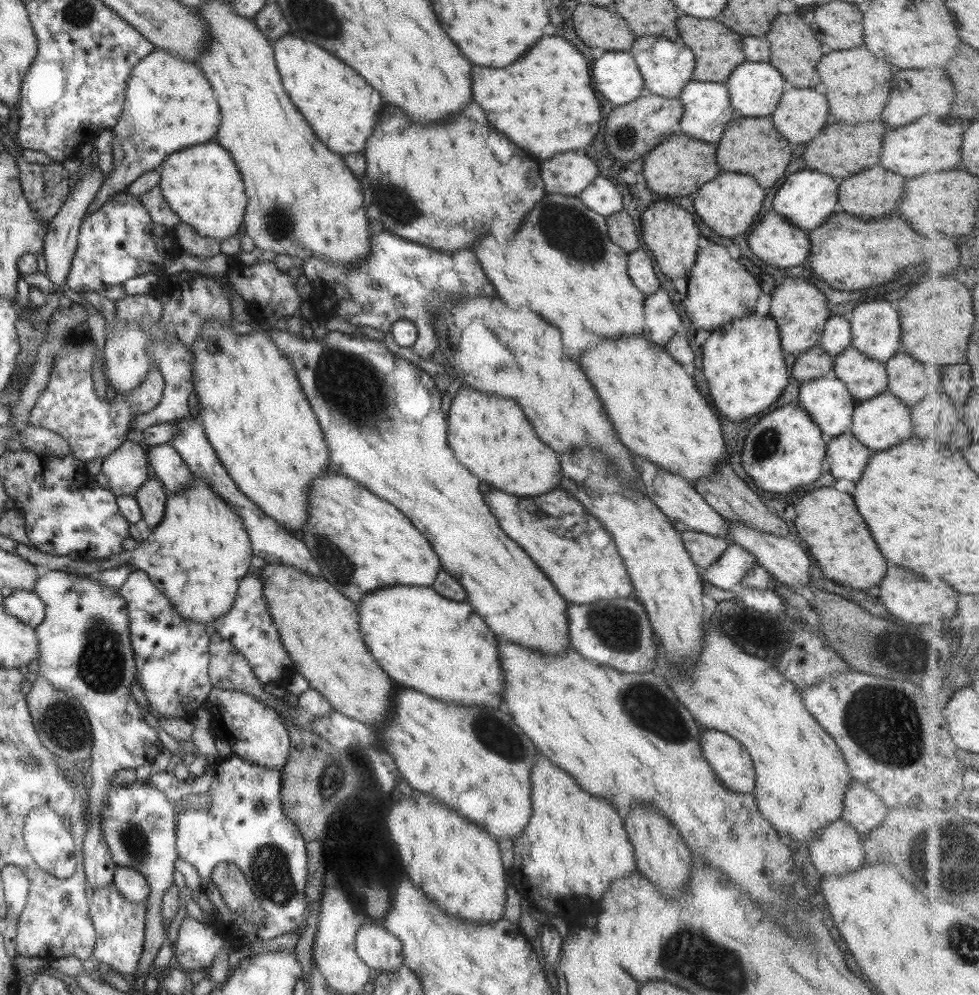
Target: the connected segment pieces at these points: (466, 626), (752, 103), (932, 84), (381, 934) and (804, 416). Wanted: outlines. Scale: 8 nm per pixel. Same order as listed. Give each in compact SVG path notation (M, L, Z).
M389 586L369 592L356 603L357 623L363 643L371 657L398 686L413 688L441 702L457 702L463 706L481 706L485 711L507 713L501 703L503 673L497 660L497 642L483 620L475 616L469 604L441 598L431 588L421 586Z
M745 60L731 70L723 85L741 117L761 118L775 110L786 83L769 62Z
M893 66L891 72L893 72L895 86L891 88L887 104L881 112L881 116L885 120L885 128L889 128L889 130L909 124L909 120L915 120L923 114L931 114L931 116L949 114L953 104L957 102L957 92L945 70L897 70Z
M367 921L359 923L355 933L355 952L369 968L377 972L393 973L402 965L401 942L375 921L373 924L367 924Z
M791 402L773 410L769 416L763 416L749 430L741 452L741 466L761 490L785 494L795 490L796 486L807 486L819 478L825 450L819 427L805 409L797 402Z

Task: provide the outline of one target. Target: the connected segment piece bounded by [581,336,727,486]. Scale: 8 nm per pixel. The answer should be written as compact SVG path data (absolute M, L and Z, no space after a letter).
M619 336L615 340L603 340L587 348L581 356L581 368L591 383L597 398L607 412L607 418L618 434L619 442L631 455L641 456L653 462L657 468L684 478L691 486L699 478L713 474L715 464L727 459L725 442L721 438L721 424L696 388L691 375L671 358L664 347L655 346L642 336Z

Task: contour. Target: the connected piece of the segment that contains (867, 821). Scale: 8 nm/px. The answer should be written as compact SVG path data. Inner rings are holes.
M851 780L843 794L841 816L858 834L867 834L877 828L885 818L886 806L874 792L863 784Z

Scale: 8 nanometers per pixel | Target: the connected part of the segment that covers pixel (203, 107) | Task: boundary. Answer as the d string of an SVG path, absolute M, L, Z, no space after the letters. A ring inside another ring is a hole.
M153 49L143 56L125 79L123 106L112 134L111 171L101 180L98 192L86 212L107 202L114 192L125 191L144 172L159 168L166 156L196 144L214 141L219 126L219 108L215 92L201 76L195 63Z

